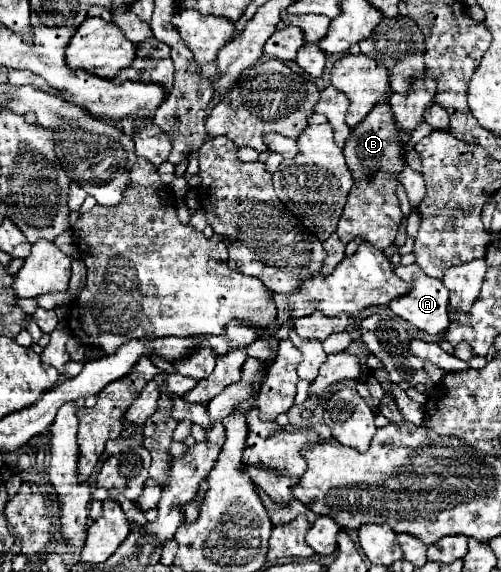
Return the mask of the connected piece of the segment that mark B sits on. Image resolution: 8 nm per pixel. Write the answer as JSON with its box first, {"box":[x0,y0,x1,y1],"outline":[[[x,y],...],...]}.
{"box":[336,100,402,250],"outline":[[[382,100],[382,104],[376,104],[374,110],[366,116],[366,120],[362,120],[352,130],[350,140],[344,146],[346,164],[350,166],[350,172],[356,182],[348,194],[348,202],[336,228],[336,234],[340,236],[342,244],[348,244],[354,238],[362,238],[384,250],[394,242],[398,224],[402,220],[402,210],[394,194],[398,182],[396,176],[402,170],[402,160],[398,160],[398,148],[402,148],[398,126],[394,124],[394,116],[390,112],[388,102]]]}

